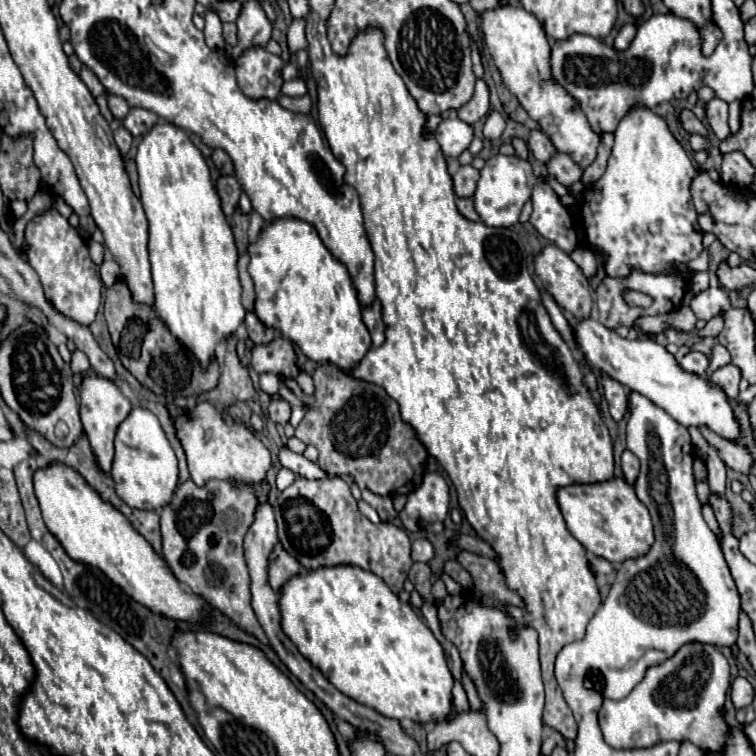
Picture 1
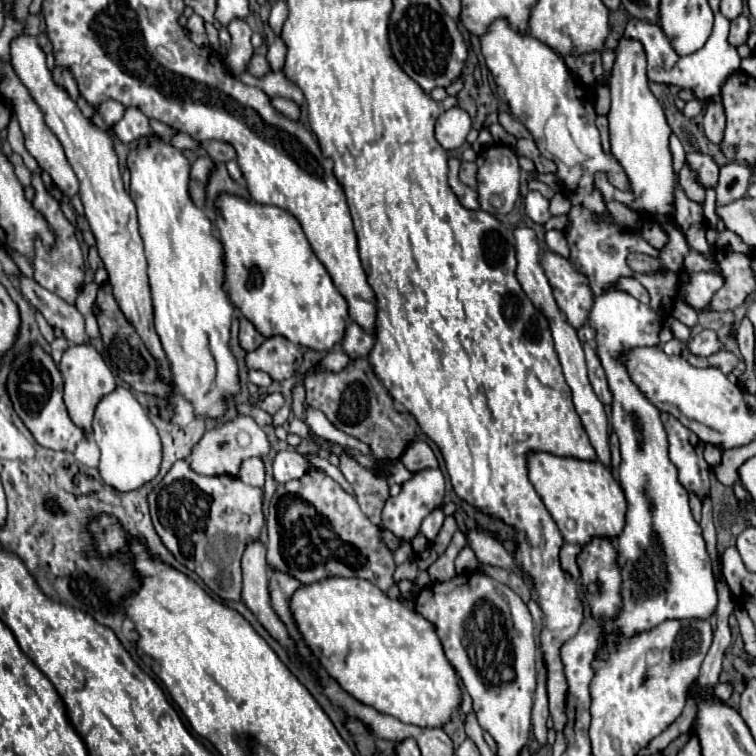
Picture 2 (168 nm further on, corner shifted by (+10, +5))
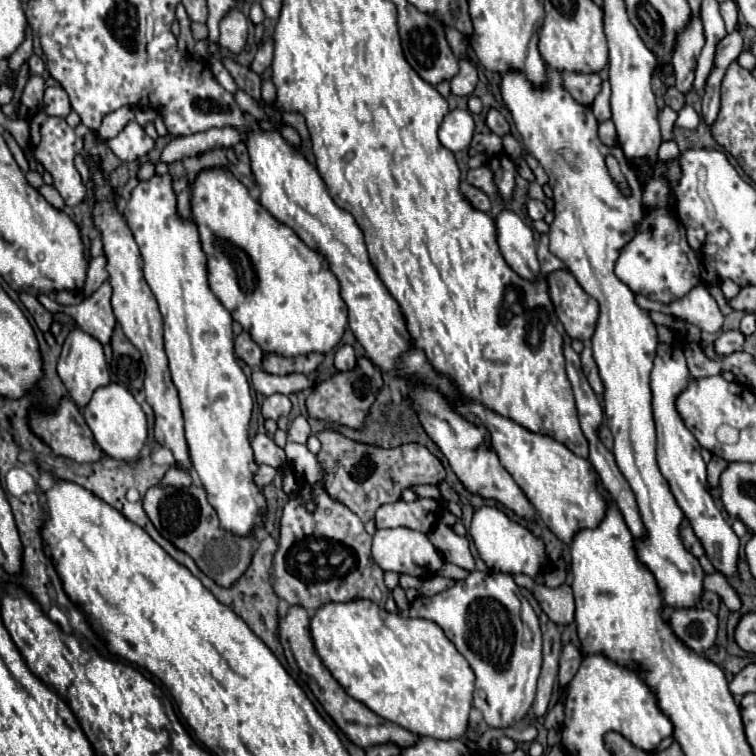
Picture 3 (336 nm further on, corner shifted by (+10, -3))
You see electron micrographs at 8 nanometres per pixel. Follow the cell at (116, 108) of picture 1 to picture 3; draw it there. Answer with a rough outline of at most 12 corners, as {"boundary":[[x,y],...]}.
{"boundary":[[120,107],[100,125],[104,139],[116,137],[130,121],[132,107]]}

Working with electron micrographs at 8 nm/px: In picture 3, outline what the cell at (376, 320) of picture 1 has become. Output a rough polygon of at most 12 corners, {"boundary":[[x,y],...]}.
{"boundary":[[350,345],[336,351],[338,371],[350,371],[356,365],[356,353]]}

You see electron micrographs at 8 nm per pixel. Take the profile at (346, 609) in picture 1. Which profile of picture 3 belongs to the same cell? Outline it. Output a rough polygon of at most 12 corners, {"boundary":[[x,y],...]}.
{"boundary":[[328,603],[314,647],[350,697],[460,739],[474,671],[436,623]]}

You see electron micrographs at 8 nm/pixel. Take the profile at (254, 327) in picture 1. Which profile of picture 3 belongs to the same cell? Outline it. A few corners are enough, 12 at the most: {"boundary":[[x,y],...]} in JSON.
{"boundary":[[246,331],[236,337],[236,355],[250,367],[262,365],[262,349]]}

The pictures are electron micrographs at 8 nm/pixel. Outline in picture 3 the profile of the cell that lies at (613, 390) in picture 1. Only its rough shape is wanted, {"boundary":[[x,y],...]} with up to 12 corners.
{"boundary":[[584,343],[582,371],[596,395],[604,393],[592,347]]}

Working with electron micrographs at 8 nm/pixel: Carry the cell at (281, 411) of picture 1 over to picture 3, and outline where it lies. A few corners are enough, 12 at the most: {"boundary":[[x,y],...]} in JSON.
{"boundary":[[282,393],[266,397],[264,419],[288,415],[292,403]]}

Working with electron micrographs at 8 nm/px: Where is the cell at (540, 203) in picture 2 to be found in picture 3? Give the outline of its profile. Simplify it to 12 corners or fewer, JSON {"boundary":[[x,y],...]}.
{"boundary":[[536,199],[528,201],[528,215],[544,219],[546,205]]}

